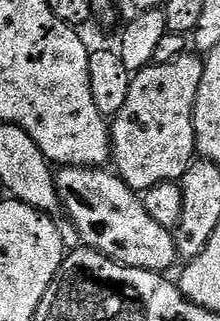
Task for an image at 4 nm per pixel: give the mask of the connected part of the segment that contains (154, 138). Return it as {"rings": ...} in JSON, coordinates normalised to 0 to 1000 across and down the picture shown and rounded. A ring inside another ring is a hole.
{"rings":[[[845,165],[609,231],[559,340],[505,371],[505,508],[600,595],[655,601],[727,570],[805,570],[877,511],[900,480],[877,355],[927,212],[909,168]]]}

